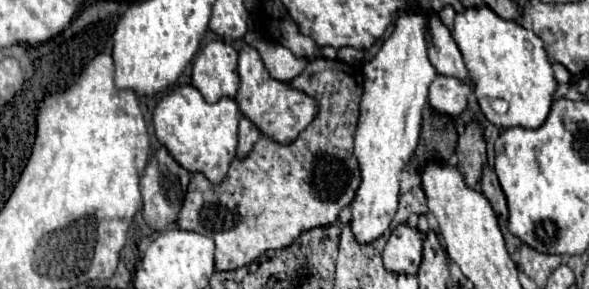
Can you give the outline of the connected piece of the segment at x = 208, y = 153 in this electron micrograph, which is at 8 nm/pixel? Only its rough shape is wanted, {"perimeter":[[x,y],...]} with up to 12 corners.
{"perimeter":[[170,89],[154,135],[190,173],[220,183],[236,155],[238,105]]}

